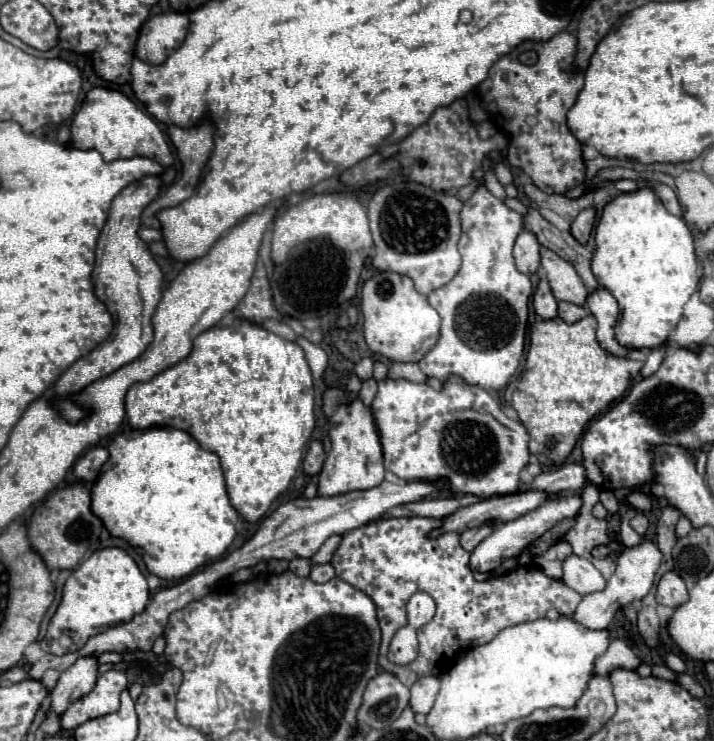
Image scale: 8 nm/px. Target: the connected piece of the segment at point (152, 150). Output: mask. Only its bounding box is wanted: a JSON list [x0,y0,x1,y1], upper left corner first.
[70,88,174,166]

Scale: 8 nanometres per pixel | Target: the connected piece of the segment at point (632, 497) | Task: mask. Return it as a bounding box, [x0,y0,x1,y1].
[626,490,652,512]

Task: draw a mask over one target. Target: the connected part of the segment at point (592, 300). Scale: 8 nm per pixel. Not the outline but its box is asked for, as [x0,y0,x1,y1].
[586,288,630,356]

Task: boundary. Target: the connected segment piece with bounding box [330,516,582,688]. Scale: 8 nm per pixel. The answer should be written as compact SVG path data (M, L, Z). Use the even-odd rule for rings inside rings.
M376 518L358 530L346 532L330 560L340 580L372 598L382 630L378 664L408 688L422 676L446 674L466 650L490 642L502 628L544 618L550 608L556 608L562 616L572 616L582 600L576 590L548 578L536 566L518 566L502 574L500 580L474 580L470 552L460 546L460 534L444 532L436 538L428 538L432 530L440 526L442 520L438 518ZM418 590L434 598L436 616L418 630L418 658L406 666L392 664L386 658L388 644L396 630L406 626L406 602Z

